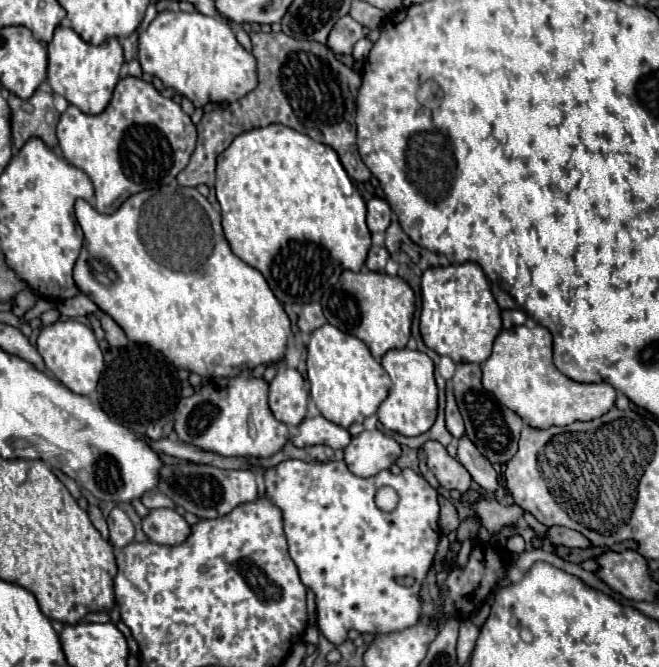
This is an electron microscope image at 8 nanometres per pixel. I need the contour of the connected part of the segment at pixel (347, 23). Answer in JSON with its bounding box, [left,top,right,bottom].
[328,16,364,54]

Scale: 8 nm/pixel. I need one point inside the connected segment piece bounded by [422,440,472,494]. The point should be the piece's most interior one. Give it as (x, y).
(451, 474)

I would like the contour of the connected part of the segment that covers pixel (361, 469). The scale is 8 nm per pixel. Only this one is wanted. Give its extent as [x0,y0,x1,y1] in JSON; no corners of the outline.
[344,430,402,478]

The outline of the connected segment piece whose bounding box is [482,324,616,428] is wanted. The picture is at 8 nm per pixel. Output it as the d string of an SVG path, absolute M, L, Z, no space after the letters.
M516 326L502 330L482 368L482 384L504 406L512 408L532 428L568 426L576 420L600 418L614 406L616 390L608 382L580 384L564 376L552 362L552 336L548 328Z

